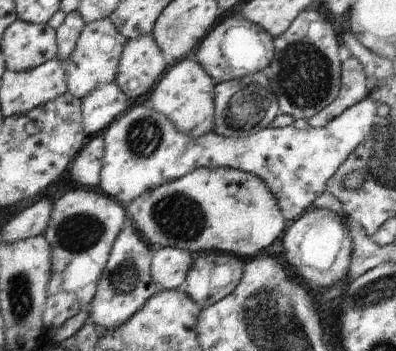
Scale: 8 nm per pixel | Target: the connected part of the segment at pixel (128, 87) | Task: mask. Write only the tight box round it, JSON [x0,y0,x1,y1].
[115,34,169,101]

